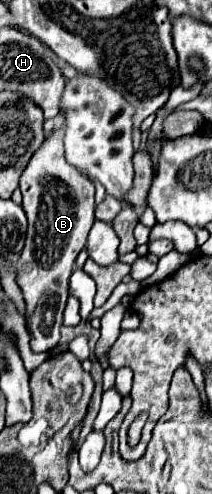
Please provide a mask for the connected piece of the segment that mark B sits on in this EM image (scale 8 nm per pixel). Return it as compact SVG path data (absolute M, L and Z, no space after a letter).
M64 125L54 129L32 155L32 161L20 177L24 211L28 217L28 235L22 255L16 263L18 285L28 305L30 347L34 353L46 353L58 345L62 313L68 299L68 279L74 271L78 253L86 247L86 237L94 223L94 183L84 177L64 157Z

